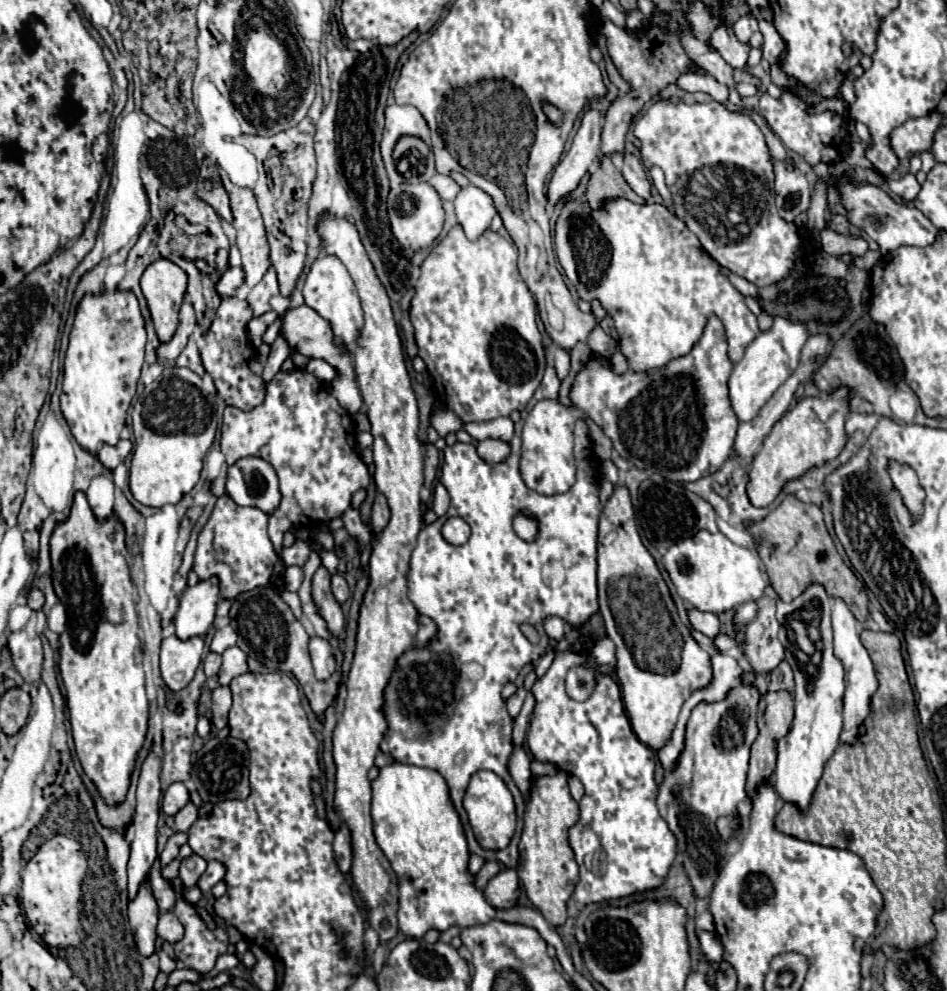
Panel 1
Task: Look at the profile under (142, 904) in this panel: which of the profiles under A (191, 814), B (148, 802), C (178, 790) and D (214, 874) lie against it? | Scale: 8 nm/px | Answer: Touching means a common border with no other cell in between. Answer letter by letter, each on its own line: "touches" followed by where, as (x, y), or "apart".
A: apart
B: touches (137, 890)
C: apart
D: apart

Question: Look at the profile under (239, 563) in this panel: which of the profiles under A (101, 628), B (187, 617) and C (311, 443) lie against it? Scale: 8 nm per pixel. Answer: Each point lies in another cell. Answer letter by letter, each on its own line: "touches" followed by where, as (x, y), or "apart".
A: apart
B: touches (218, 583)
C: touches (269, 537)

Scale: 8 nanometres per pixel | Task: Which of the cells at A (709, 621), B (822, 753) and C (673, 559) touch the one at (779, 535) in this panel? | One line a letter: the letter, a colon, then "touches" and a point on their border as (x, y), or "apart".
A: apart
B: touches (805, 590)
C: touches (760, 561)

